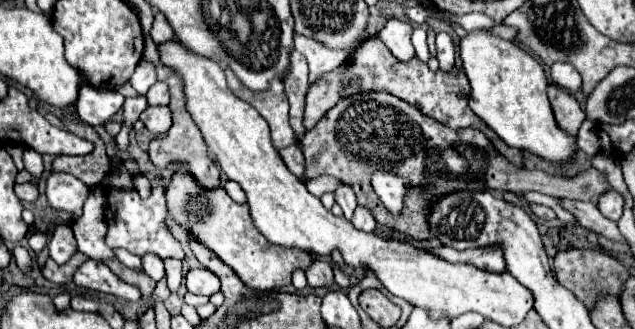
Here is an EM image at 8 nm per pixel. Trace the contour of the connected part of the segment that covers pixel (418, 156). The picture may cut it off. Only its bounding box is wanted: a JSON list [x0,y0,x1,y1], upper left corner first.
[300,94,610,240]

